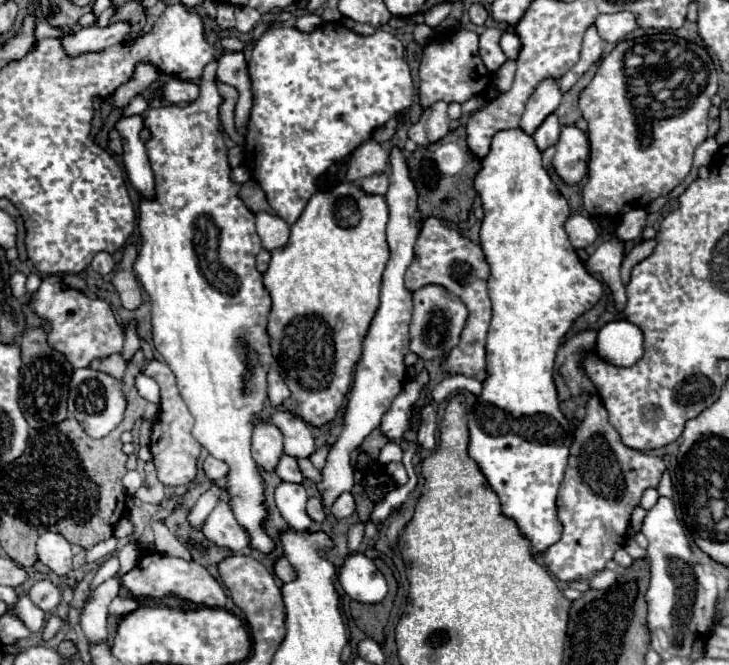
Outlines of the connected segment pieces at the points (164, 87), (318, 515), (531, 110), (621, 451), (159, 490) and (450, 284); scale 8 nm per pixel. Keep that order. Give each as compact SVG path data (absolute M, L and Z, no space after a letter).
M169 79L161 83L161 97L173 105L181 103L191 103L199 97L199 87L191 81L181 81L181 79Z
M311 497L309 501L307 501L307 513L309 513L309 517L313 519L313 521L317 521L317 523L321 523L323 519L325 519L325 507L323 507L323 503L321 503L321 499L319 497Z
M545 79L531 95L525 113L519 121L519 129L523 133L533 135L533 129L537 129L537 125L541 125L541 121L545 121L545 117L549 117L549 113L553 113L559 107L561 99L563 97L559 91L559 83L553 79Z
M591 393L585 419L573 437L569 465L557 497L563 537L543 555L549 573L563 583L579 579L591 581L597 573L601 573L607 561L613 559L615 551L625 545L631 513L639 505L643 491L649 487L657 489L663 471L665 465L659 457L641 453L621 443L619 433L609 423L607 409L601 399Z
M151 461L145 465L145 473L147 473L145 487L147 487L147 491L149 491L149 499L147 499L147 501L143 501L143 503L159 505L159 503L161 503L161 499L163 499L163 493L165 493L165 485L157 479L157 475L155 475L155 467L153 467L153 463L151 463Z
M429 217L423 221L421 233L415 243L415 259L405 273L405 287L409 291L417 291L419 287L429 285L429 283L443 285L447 291L455 293L469 311L467 323L461 331L459 345L441 363L443 373L459 373L465 377L473 377L477 381L487 379L485 339L487 339L487 327L491 321L491 301L487 295L487 277L489 277L489 265L479 245L461 237L457 231L445 227L435 217Z

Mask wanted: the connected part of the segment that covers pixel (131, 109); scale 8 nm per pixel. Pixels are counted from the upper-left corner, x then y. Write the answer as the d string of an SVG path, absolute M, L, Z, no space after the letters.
M137 95L125 109L123 109L123 115L143 115L143 111L147 109L147 101L143 95Z

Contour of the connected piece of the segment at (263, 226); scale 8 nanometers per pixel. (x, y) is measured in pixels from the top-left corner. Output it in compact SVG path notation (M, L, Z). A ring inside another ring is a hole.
M261 211L255 215L255 221L257 221L257 235L263 241L263 249L273 251L273 249L283 247L287 243L289 225L285 221L281 221L281 217Z

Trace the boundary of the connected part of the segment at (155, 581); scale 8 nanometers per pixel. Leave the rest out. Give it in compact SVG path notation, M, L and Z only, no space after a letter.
M149 553L145 555L137 567L133 567L121 581L133 597L165 597L165 595L175 595L179 599L191 601L195 605L207 605L207 607L225 607L227 595L219 581L197 561L185 561L179 557L169 557L169 555L159 555L159 553Z

